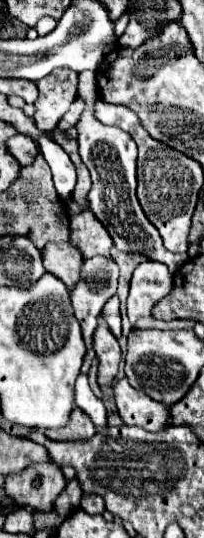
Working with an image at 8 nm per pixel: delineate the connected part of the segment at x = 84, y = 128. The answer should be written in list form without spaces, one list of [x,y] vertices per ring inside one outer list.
[[[83,71],[79,73],[78,96],[85,102],[85,111],[81,121],[77,123],[79,131],[79,155],[83,163],[87,165],[91,173],[91,191],[87,195],[87,207],[95,217],[103,223],[103,227],[109,231],[113,243],[117,249],[127,253],[143,253],[153,261],[161,261],[169,267],[171,273],[175,273],[181,265],[187,263],[187,253],[171,253],[163,249],[163,241],[157,233],[157,229],[147,221],[137,197],[135,197],[135,163],[137,163],[137,145],[135,141],[121,131],[119,127],[105,127],[103,123],[95,121],[93,117],[94,103],[97,100],[97,71]]]

